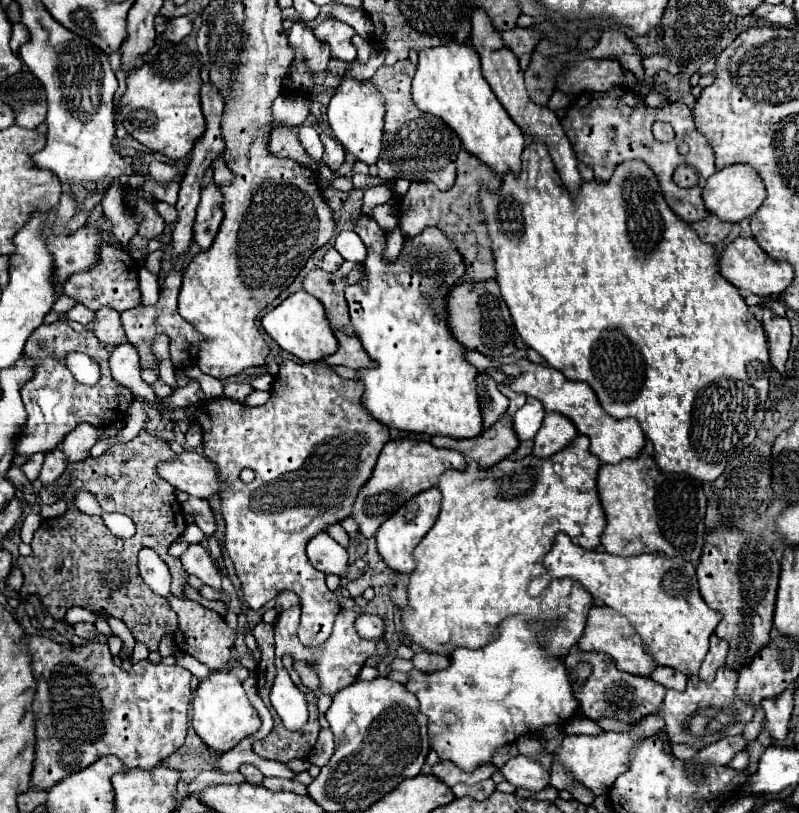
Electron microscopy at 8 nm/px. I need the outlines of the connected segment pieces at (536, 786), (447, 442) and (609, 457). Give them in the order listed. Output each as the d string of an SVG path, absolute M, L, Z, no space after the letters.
M525 755L511 757L499 771L515 787L525 787L529 791L541 791L549 785L549 771L545 771L539 761Z
M503 415L497 421L497 425L489 427L475 439L451 439L451 437L437 435L431 439L431 443L435 447L457 449L459 453L465 455L467 461L477 461L481 469L487 469L497 461L509 457L519 447L519 439L513 431L511 415Z
M527 359L517 361L517 365L523 367L523 375L511 381L511 389L539 399L547 411L557 411L567 415L575 423L577 431L591 439L591 453L597 455L603 463L619 463L623 459L639 457L641 449L645 447L645 435L635 419L613 419L603 411L597 395L587 383L569 381L561 371L553 367L535 365Z

